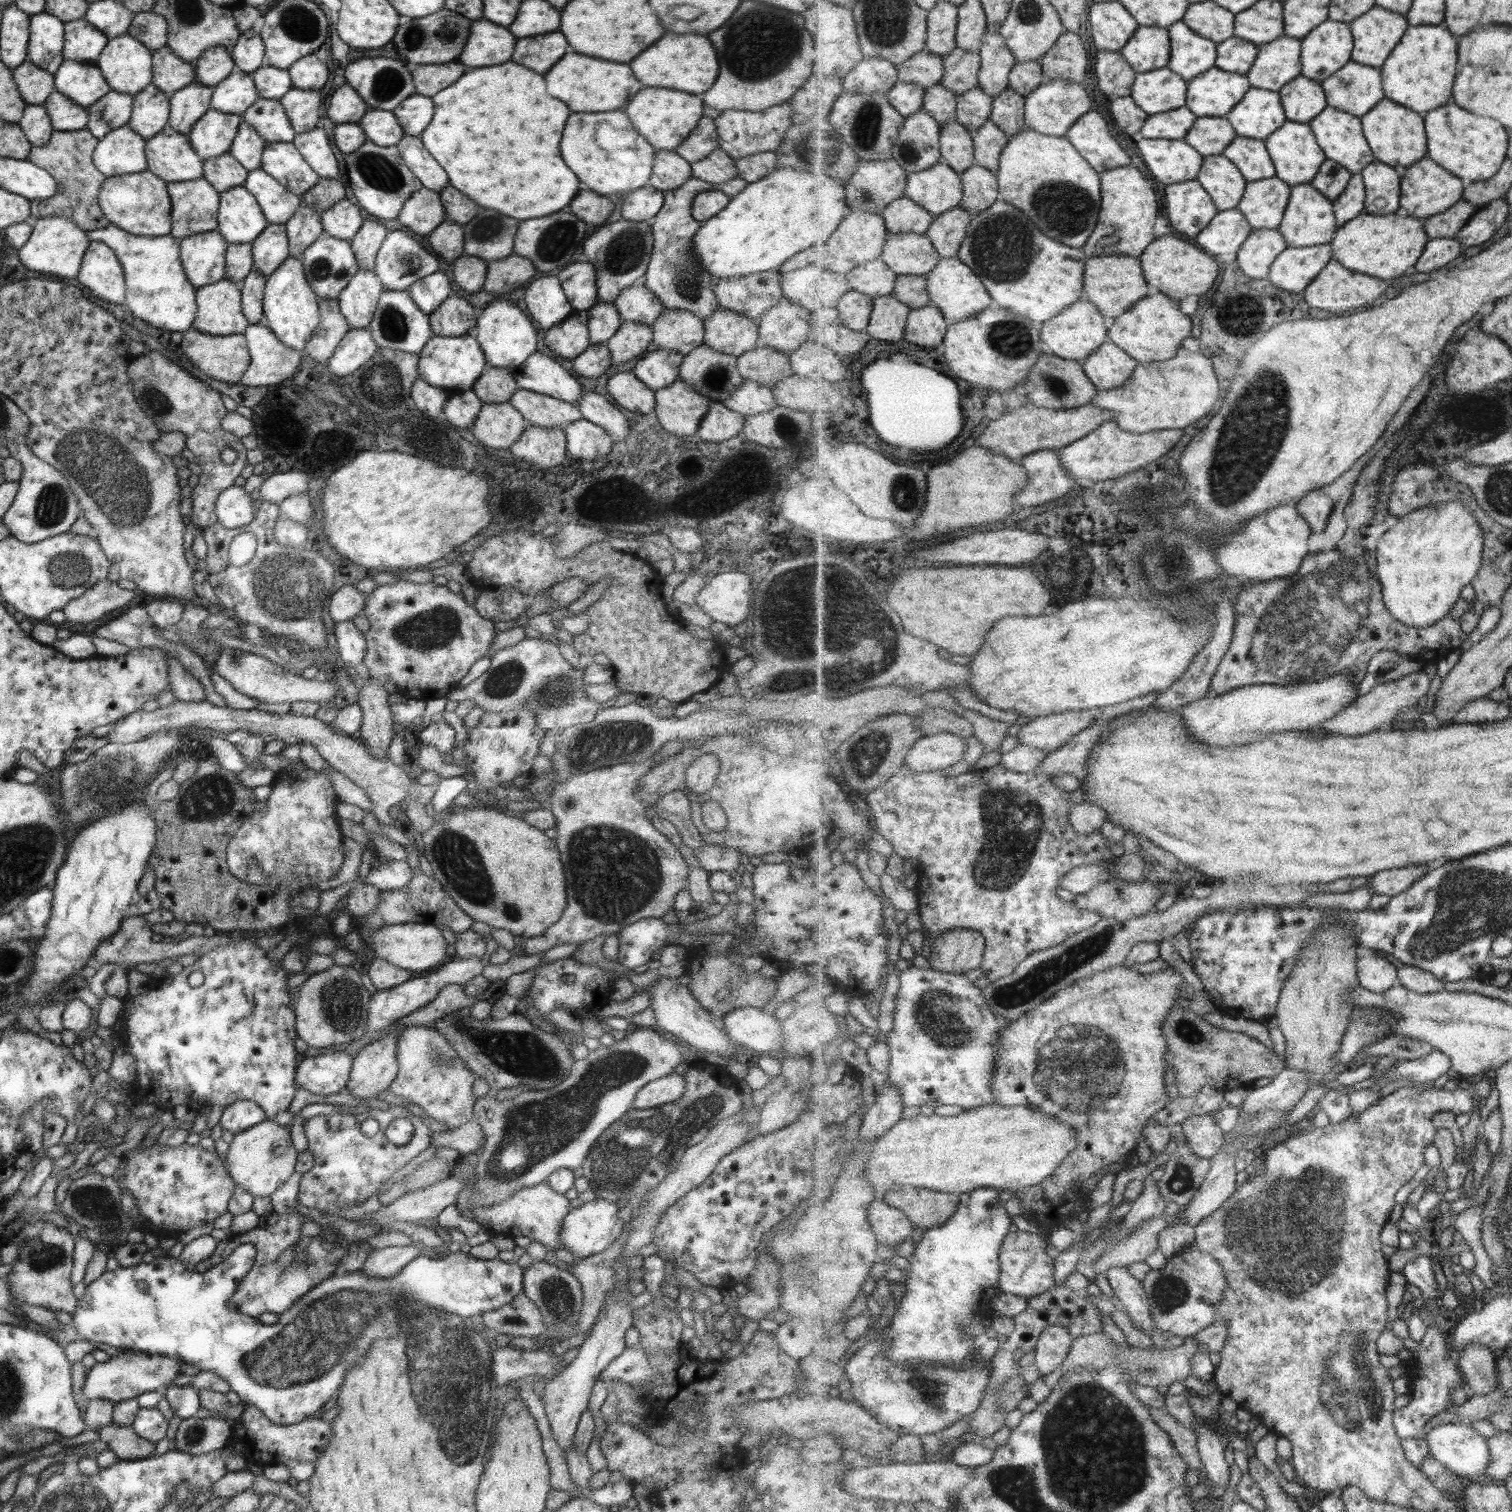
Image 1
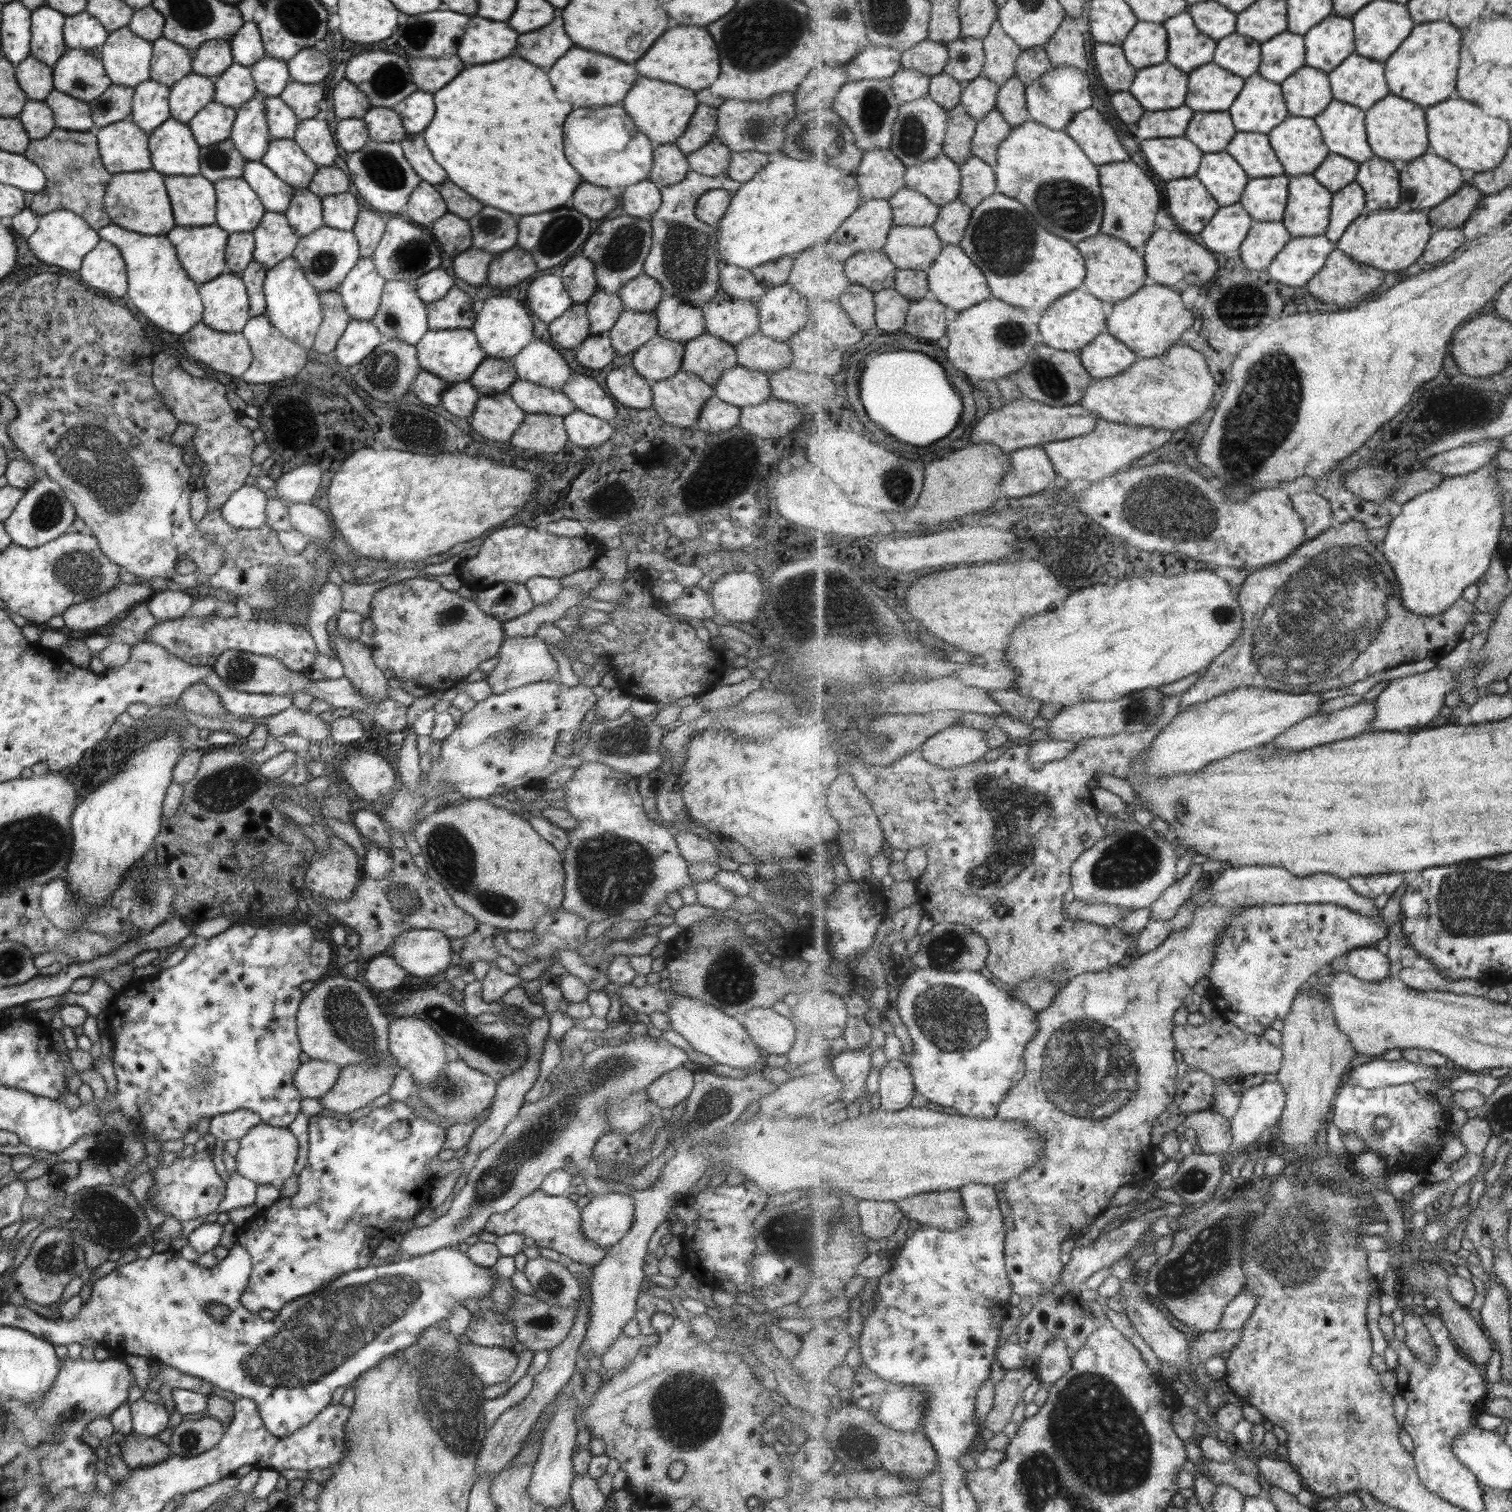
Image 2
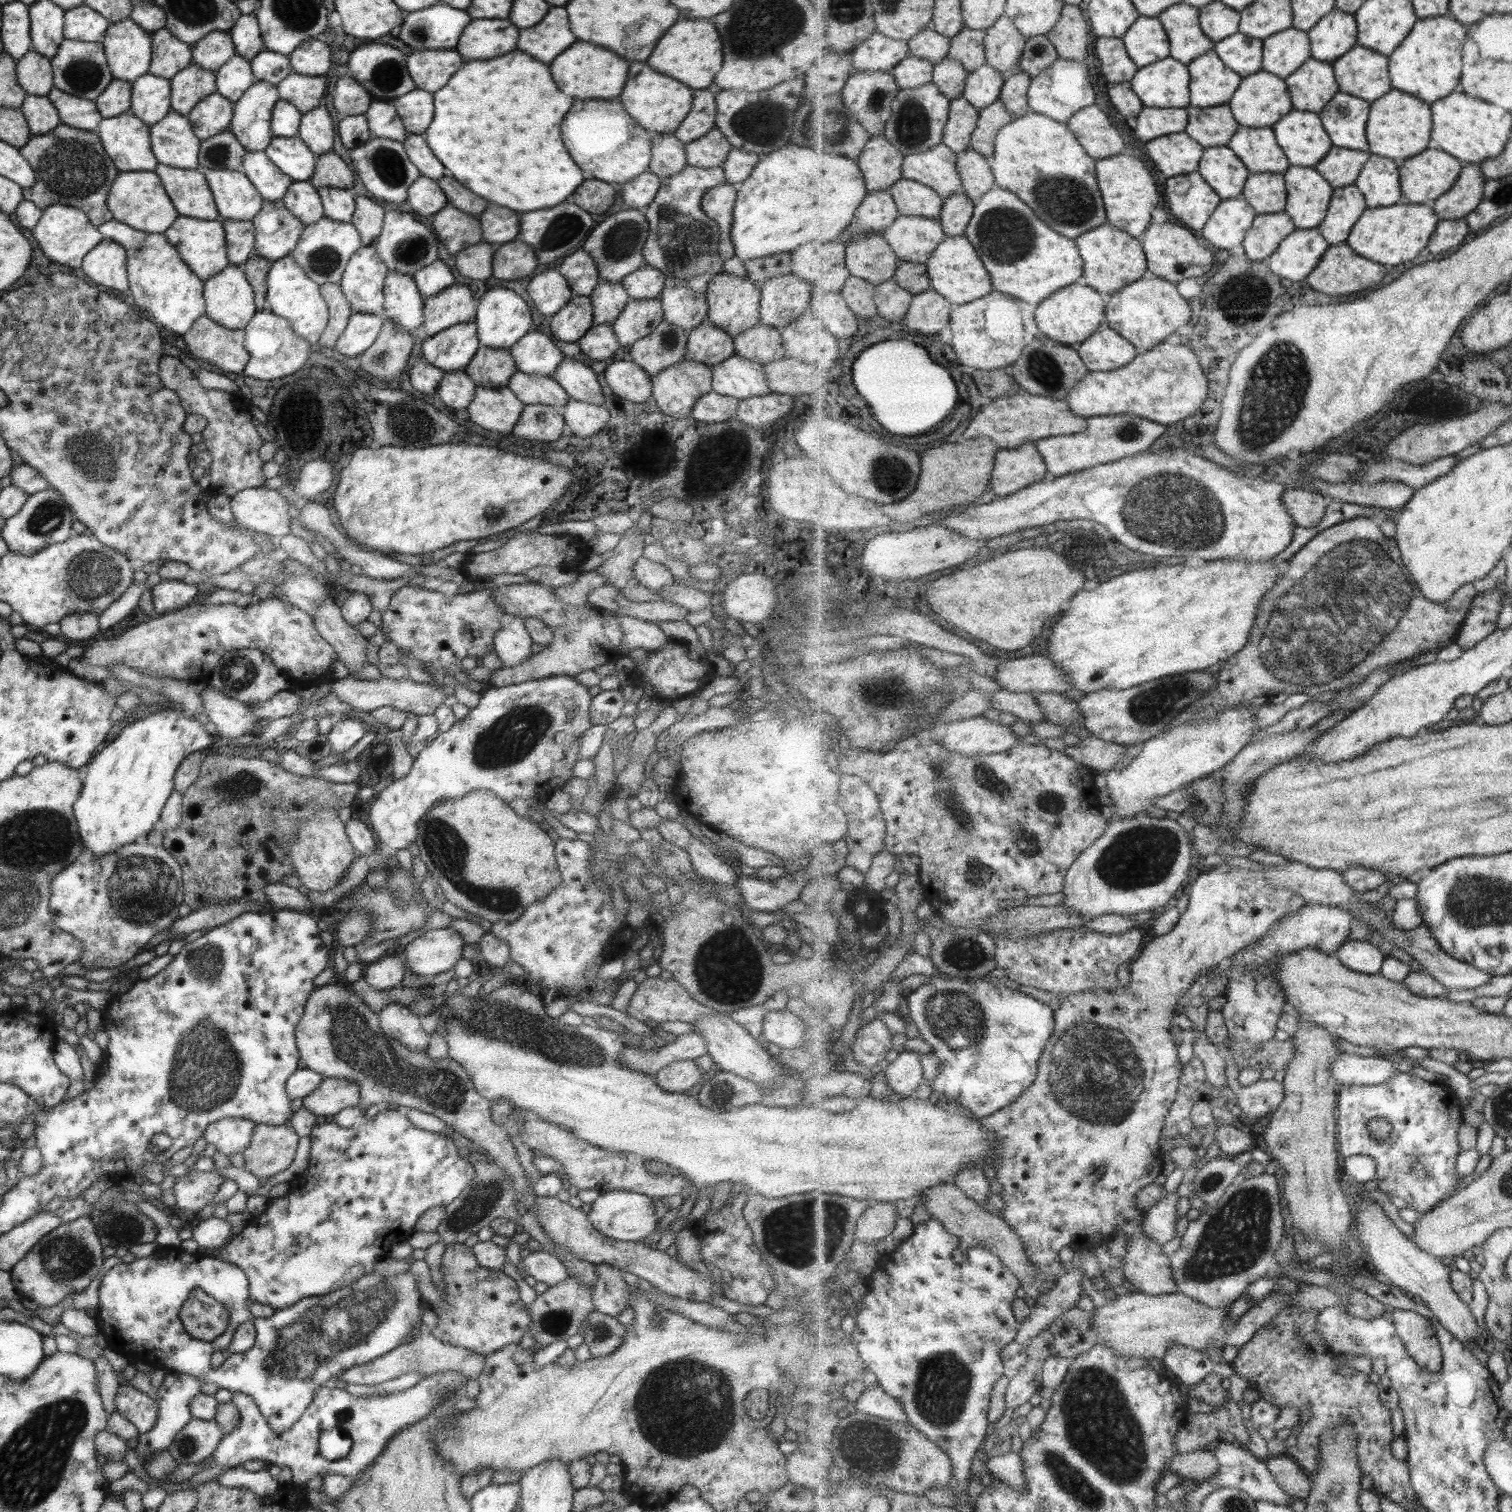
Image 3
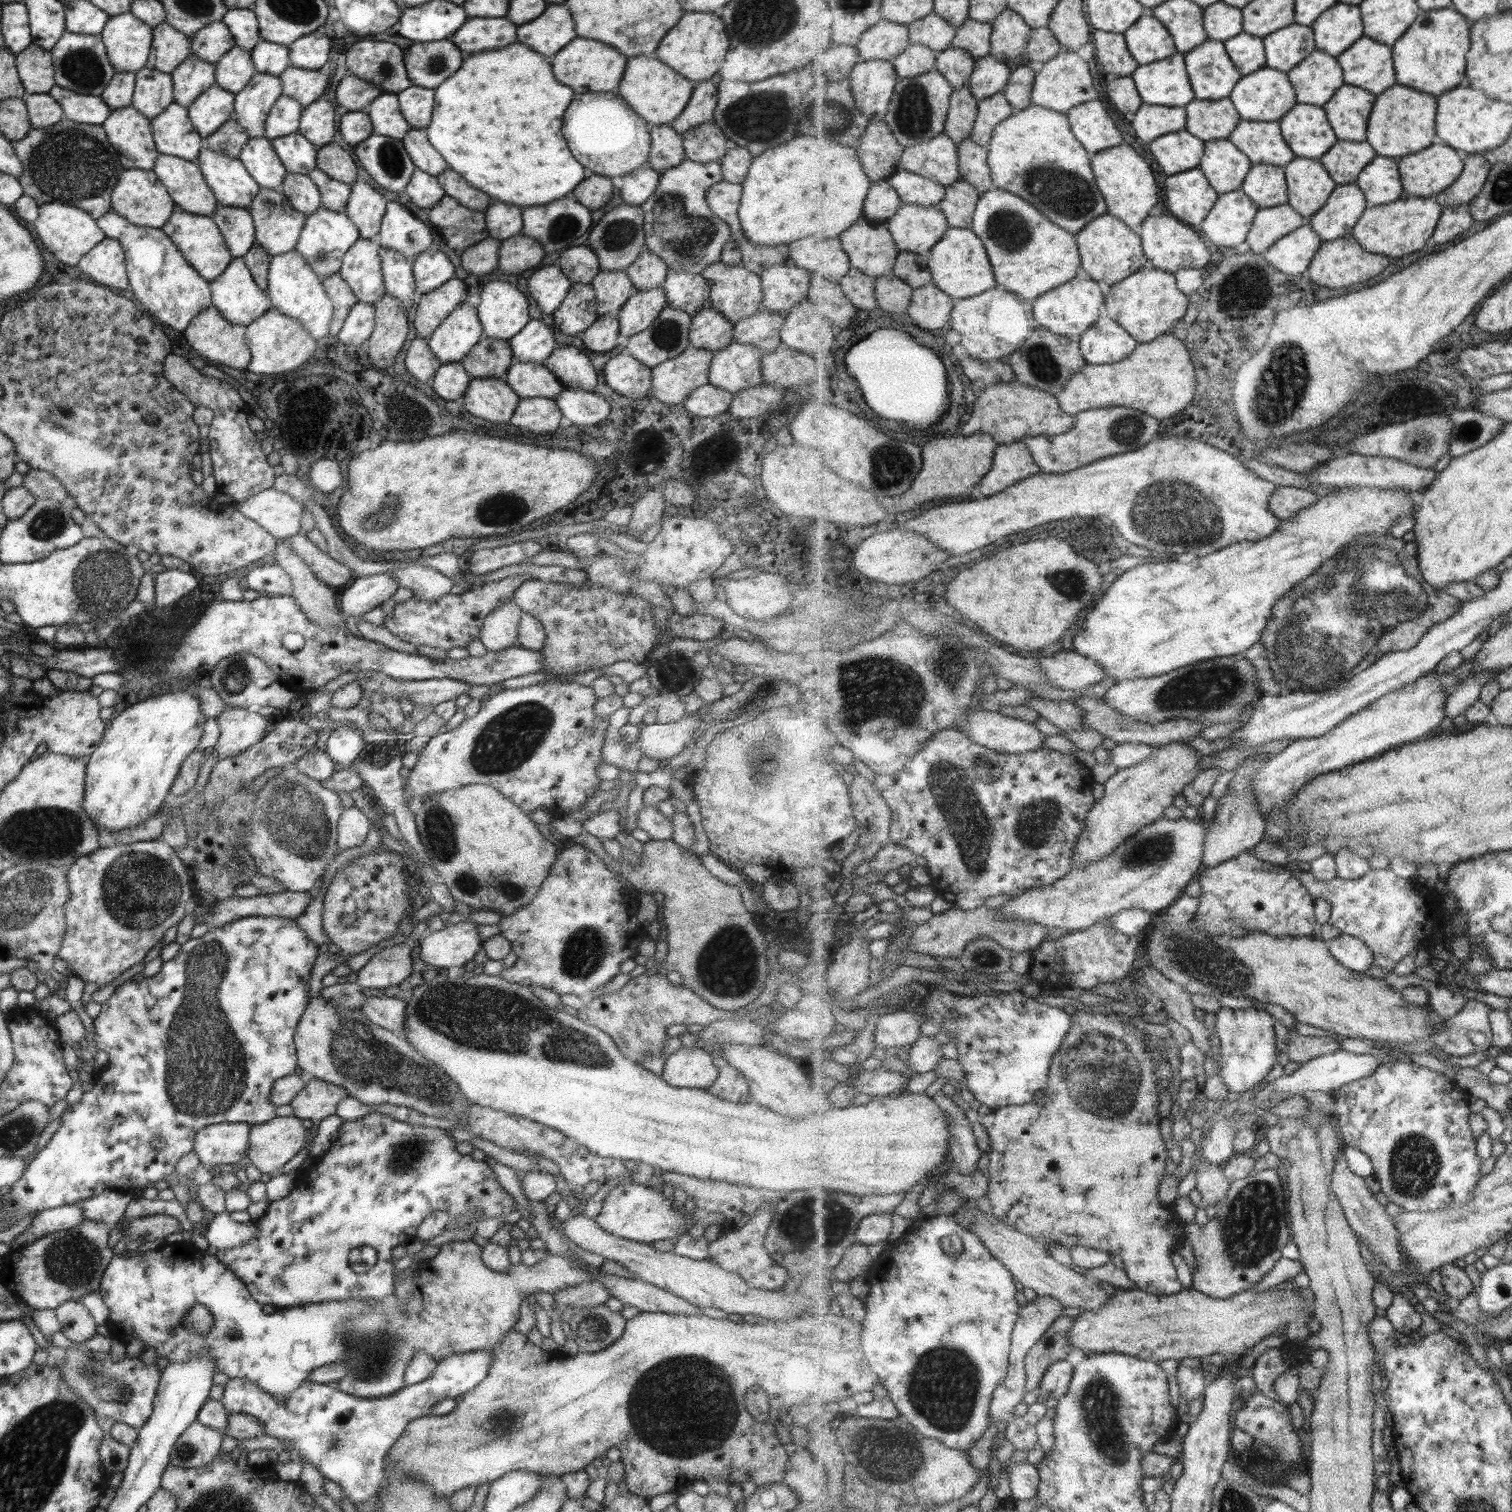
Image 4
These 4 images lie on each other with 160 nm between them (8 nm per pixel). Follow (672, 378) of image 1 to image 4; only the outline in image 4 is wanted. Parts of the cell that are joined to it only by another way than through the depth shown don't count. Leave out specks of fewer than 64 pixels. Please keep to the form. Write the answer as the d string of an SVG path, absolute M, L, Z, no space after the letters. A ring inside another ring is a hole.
M665 306L649 328L628 338L624 352L650 369L679 356L690 345L690 320L683 311Z

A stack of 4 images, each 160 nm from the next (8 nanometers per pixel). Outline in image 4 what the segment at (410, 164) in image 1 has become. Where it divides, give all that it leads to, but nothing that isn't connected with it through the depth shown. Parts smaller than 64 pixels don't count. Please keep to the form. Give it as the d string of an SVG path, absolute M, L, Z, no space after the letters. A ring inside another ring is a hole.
M408 129L400 141L417 169L436 177L447 168L441 156L437 156L437 152L431 148L423 129Z

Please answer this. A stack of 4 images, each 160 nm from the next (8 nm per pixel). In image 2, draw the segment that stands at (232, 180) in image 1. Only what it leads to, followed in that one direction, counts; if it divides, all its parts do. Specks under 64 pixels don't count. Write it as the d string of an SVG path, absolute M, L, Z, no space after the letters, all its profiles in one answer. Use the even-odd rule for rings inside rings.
M229 139L201 146L198 155L200 175L205 177L205 180L213 183L222 178L242 178L247 160L235 150Z

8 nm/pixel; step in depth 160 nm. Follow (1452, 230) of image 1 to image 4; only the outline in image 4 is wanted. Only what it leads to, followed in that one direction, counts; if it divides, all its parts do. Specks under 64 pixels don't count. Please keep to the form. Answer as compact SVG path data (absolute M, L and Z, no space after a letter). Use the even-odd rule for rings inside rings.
M1473 152L1464 154L1464 171L1459 179L1445 191L1435 196L1436 201L1445 209L1448 206L1469 205L1483 190L1493 168L1483 154Z

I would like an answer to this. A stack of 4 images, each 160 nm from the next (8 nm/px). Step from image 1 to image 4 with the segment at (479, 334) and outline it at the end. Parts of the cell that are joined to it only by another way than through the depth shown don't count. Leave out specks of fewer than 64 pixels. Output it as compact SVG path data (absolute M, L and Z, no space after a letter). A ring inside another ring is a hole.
M486 282L479 292L476 315L483 336L508 341L529 322L527 299L515 286L505 282Z

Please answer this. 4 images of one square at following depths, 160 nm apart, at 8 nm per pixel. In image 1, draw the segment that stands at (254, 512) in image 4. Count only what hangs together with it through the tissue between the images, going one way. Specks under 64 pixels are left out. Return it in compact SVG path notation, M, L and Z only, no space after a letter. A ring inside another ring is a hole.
M229 486L215 500L216 522L223 529L235 529L247 526L255 513L251 498L243 487Z

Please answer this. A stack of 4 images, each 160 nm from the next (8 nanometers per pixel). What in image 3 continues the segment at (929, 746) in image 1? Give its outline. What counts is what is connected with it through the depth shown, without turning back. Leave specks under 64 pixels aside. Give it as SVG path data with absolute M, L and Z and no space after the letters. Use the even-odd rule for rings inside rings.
M982 715L950 722L946 729L940 743L963 756L1000 753L1020 743L1009 725L997 724Z

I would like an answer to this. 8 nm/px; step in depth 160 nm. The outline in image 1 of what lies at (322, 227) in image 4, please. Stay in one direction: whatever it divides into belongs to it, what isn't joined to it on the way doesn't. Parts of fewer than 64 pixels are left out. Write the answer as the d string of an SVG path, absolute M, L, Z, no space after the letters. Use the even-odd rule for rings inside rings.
M324 232L317 237L313 244L309 245L309 248L305 249L305 252L299 258L307 284L317 298L324 298L325 300L336 299L337 295L358 271L355 256L350 249L350 243L346 240L333 238Z

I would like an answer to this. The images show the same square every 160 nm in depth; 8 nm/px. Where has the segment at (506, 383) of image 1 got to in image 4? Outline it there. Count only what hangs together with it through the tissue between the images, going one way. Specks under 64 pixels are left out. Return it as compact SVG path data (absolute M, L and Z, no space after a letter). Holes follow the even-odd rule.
M483 336L460 363L471 378L500 379L512 365L513 358L507 340L495 340Z

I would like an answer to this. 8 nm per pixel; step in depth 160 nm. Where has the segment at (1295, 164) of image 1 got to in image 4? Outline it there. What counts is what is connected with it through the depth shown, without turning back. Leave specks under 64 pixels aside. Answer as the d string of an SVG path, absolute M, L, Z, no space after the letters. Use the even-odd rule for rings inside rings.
M1297 103L1280 120L1282 135L1301 158L1321 158L1337 144L1338 136L1324 107Z

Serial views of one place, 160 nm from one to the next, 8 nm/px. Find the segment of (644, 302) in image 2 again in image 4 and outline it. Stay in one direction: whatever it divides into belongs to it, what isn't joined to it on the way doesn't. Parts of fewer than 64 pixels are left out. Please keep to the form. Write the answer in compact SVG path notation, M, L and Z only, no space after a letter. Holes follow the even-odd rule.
M643 249L624 273L635 290L651 290L662 286L667 271L666 264L658 256Z

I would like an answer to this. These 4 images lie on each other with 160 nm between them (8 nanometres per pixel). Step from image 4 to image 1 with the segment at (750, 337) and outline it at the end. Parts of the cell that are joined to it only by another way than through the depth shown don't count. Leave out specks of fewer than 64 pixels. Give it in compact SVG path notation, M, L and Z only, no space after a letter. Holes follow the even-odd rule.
M759 344L736 357L736 369L742 379L753 380L770 389L793 374L787 355Z

